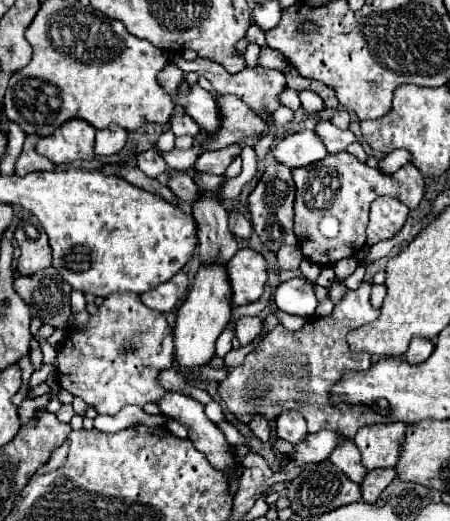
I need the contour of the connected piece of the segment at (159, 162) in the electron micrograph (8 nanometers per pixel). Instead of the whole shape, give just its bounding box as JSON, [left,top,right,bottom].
[136,150,166,178]

